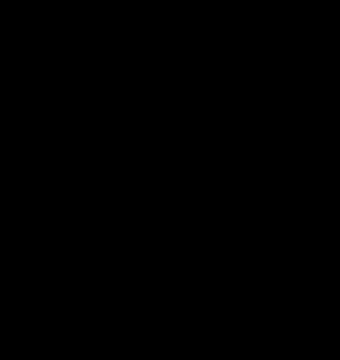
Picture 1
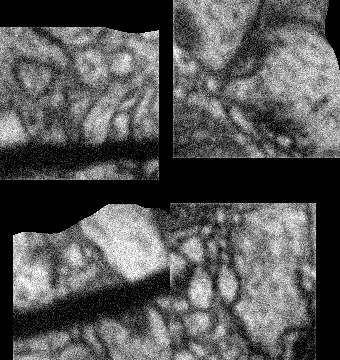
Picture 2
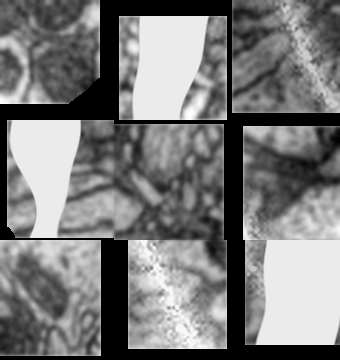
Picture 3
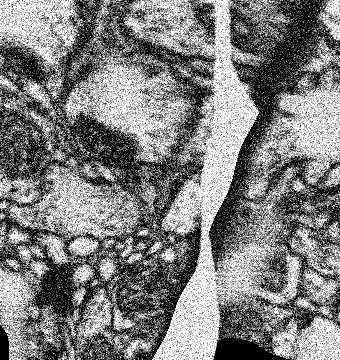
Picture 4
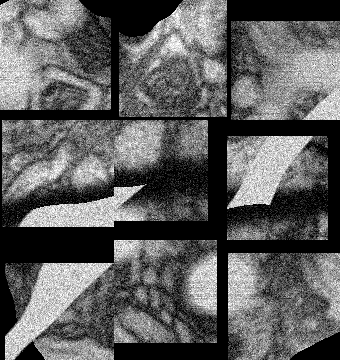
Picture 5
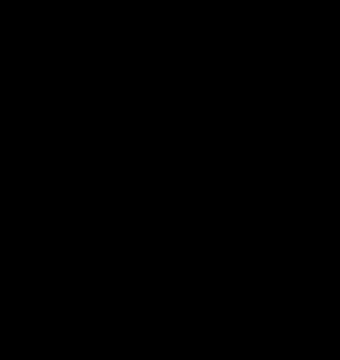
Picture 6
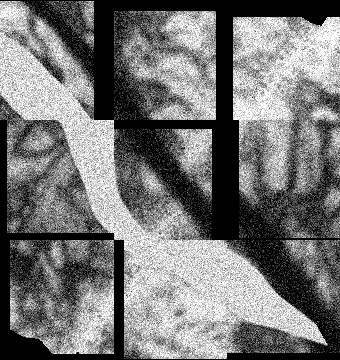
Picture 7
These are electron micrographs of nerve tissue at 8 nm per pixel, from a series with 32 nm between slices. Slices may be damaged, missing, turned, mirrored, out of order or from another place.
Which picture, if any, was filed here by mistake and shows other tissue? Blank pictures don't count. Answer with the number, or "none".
7

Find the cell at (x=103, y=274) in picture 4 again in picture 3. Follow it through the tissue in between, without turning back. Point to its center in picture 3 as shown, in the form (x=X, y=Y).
(x=190, y=198)

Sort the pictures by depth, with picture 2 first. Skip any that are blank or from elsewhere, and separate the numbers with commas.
2, 5, 4, 3

